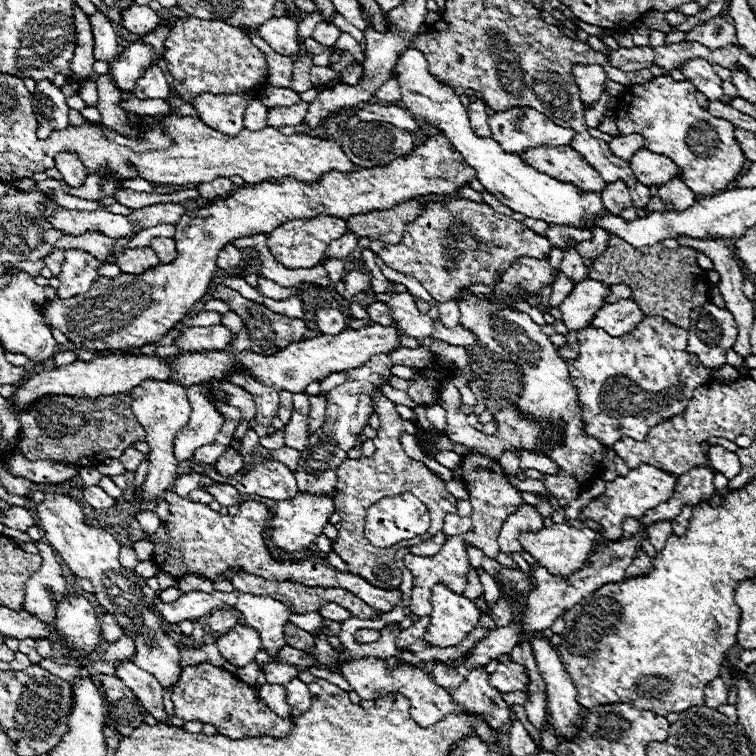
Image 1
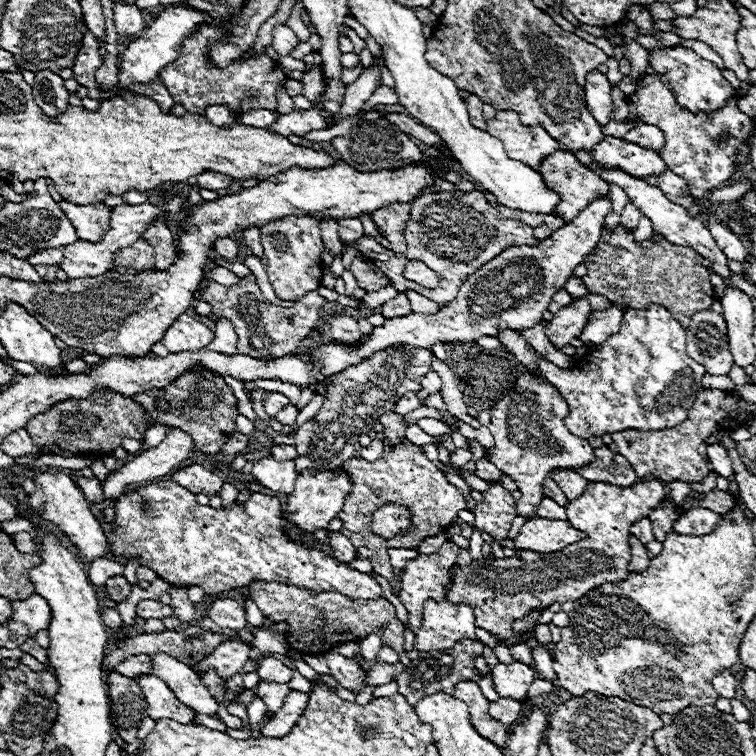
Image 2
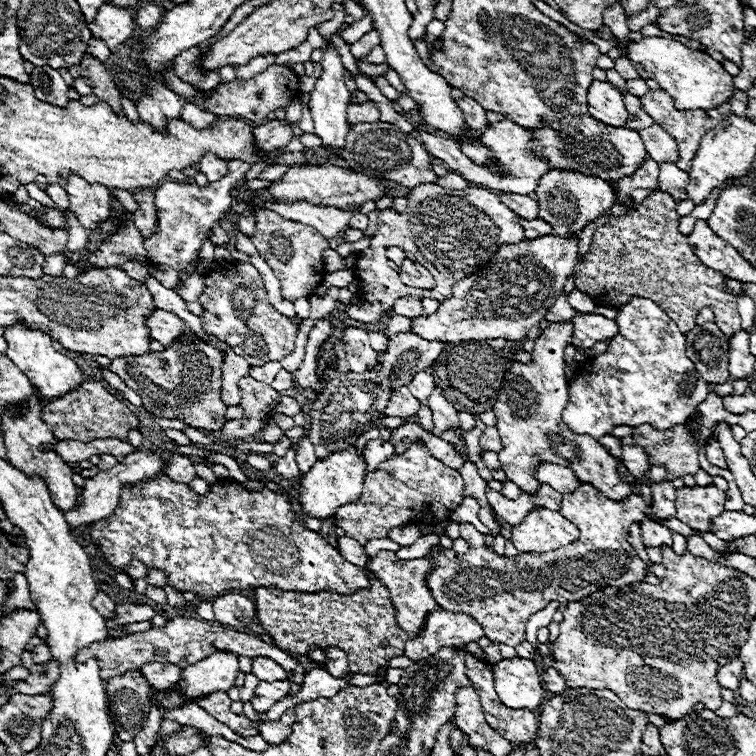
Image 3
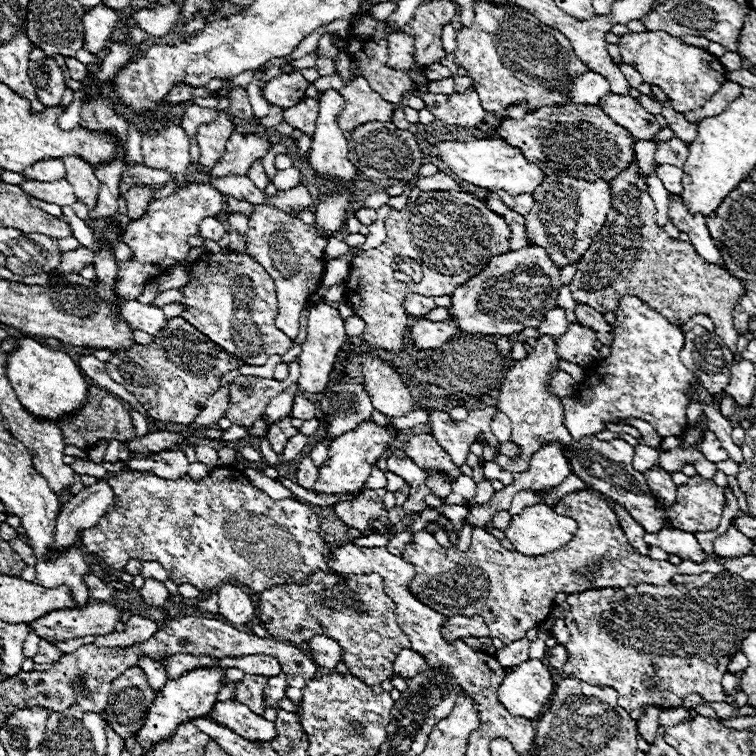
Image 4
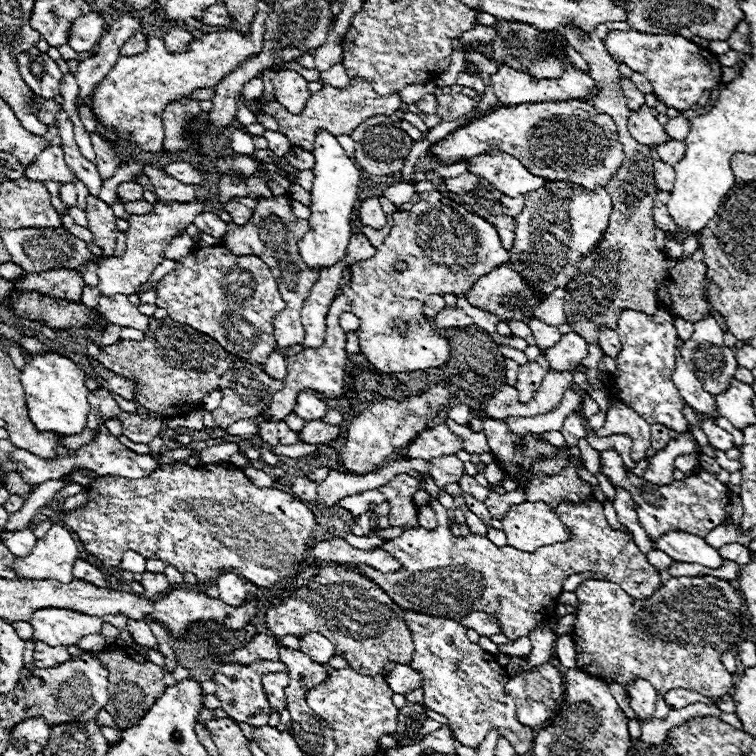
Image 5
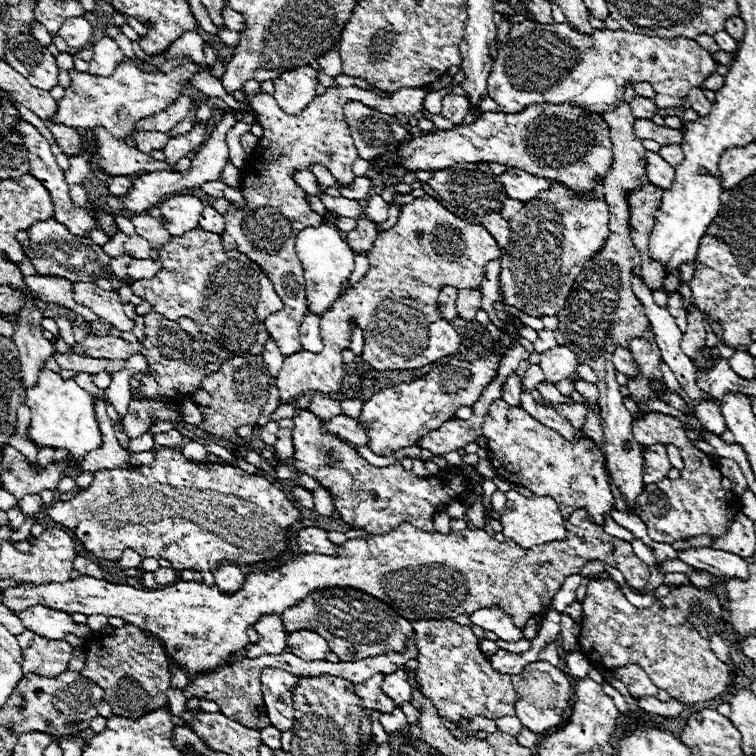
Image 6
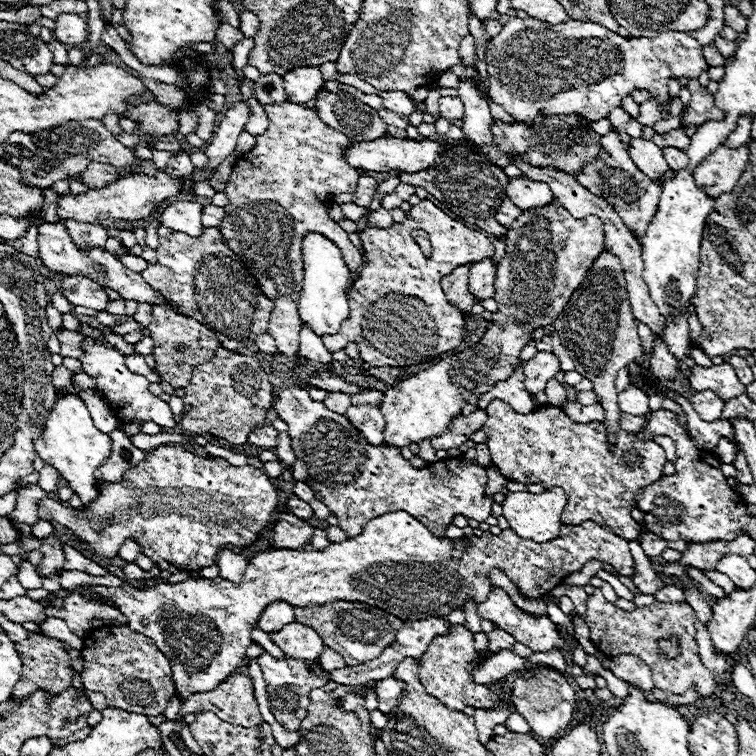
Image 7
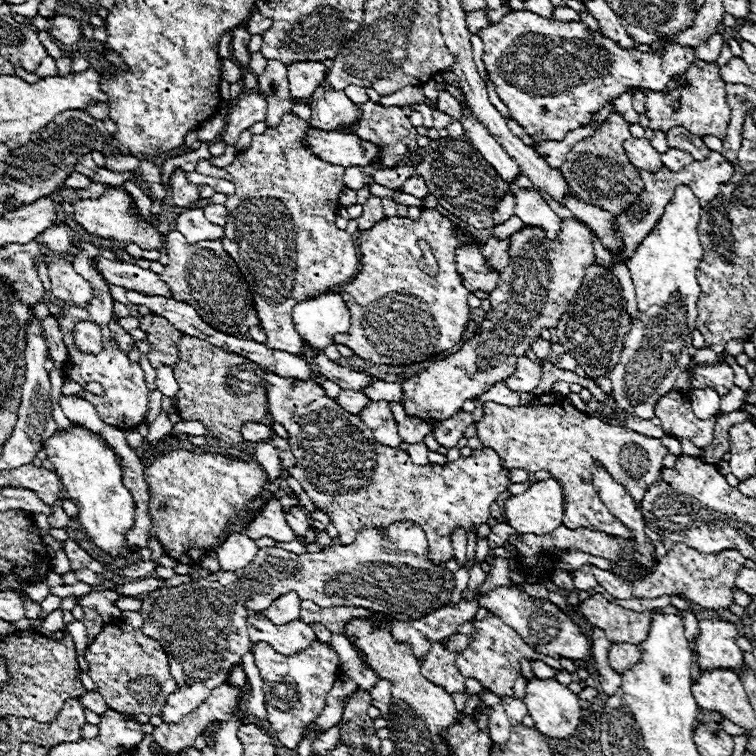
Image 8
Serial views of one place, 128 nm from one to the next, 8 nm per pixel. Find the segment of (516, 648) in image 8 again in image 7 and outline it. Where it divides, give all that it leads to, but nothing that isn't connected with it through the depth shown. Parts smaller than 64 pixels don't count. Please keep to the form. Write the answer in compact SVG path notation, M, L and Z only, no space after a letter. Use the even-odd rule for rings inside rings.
M494 626L494 630L488 632L486 636L488 636L488 652L486 652L486 654L476 652L476 656L478 656L478 660L480 660L478 668L484 664L484 660L488 660L490 656L494 656L496 652L500 652L500 650L512 650L514 644L516 644L514 636L510 636L508 632L504 632L502 628L496 628L496 626Z

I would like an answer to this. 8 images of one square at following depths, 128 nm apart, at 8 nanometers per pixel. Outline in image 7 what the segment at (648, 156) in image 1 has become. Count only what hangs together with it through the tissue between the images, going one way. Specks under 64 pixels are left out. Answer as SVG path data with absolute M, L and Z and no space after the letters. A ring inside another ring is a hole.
M442 96L440 98L440 114L448 120L464 116L464 104L458 96ZM538 116L530 126L522 122L504 124L500 120L494 120L492 134L508 156L526 152L530 164L554 166L568 174L576 174L584 160L592 162L600 152L600 136L590 130L590 124L586 120L580 120L576 116ZM378 138L372 142L352 142L346 152L344 152L344 160L358 170L374 170L374 172L390 172L390 170L398 170L398 172L416 172L420 168L430 168L434 164L434 158L444 150L444 146L424 140L424 142L416 142L416 140L400 140L400 138Z

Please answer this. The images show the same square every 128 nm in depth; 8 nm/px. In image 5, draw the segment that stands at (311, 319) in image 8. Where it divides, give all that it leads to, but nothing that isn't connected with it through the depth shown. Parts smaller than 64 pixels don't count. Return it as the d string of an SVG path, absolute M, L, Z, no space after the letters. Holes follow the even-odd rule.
M328 132L316 134L314 144L314 188L312 188L312 216L310 216L310 230L298 242L298 252L310 270L324 270L334 266L346 258L346 248L352 234L352 218L350 212L356 206L356 194L360 184L360 170L352 164L352 160L344 154L342 146L338 144L336 136Z

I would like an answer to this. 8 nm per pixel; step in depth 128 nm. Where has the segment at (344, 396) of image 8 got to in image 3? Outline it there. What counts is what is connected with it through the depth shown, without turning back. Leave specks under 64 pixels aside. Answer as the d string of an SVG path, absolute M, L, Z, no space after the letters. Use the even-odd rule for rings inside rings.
M282 396L282 400L276 402L276 408L278 408L278 412L282 412L286 416L296 416L302 412L302 404L290 396Z

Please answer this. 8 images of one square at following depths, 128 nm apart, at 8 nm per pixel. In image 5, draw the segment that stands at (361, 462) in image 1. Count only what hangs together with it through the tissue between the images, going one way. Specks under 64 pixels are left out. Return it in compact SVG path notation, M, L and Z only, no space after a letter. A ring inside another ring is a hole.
M440 424L420 432L420 436L412 440L406 452L410 458L434 458L456 454L458 450L462 450L462 438L454 434L446 424Z

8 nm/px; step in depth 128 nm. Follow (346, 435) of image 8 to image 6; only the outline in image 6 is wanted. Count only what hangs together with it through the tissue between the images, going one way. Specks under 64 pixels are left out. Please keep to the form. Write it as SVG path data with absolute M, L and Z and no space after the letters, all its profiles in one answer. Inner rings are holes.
M300 408L292 416L292 442L294 442L294 466L300 474L312 476L322 488L332 494L334 508L350 528L362 528L366 532L388 532L396 524L408 520L416 528L434 532L434 514L452 502L462 502L472 496L470 478L460 468L444 468L434 476L420 478L412 470L404 470L400 462L390 468L376 468L368 464L350 442L322 430L324 420L314 412Z

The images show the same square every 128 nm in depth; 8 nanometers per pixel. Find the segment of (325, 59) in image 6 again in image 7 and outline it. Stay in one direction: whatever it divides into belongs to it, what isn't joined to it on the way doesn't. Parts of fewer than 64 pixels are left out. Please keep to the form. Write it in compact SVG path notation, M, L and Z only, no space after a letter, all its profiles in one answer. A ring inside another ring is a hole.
M338 74L338 80L340 80L340 82L344 82L344 84L354 86L354 88L358 88L358 90L360 90L360 92L364 92L364 94L374 94L374 92L376 92L368 82L364 82L364 80L356 78L356 76L342 76L342 74Z

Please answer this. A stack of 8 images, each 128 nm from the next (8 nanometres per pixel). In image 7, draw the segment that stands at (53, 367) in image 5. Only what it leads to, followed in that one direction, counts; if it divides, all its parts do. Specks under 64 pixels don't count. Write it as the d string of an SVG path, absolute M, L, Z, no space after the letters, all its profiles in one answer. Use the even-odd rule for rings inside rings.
M68 394L54 402L54 408L48 416L48 424L42 432L42 440L36 440L34 448L46 464L52 464L58 470L58 474L68 482L68 488L72 488L72 492L82 500L84 506L98 498L100 480L94 478L94 472L112 454L110 436L94 426L90 412L80 398Z

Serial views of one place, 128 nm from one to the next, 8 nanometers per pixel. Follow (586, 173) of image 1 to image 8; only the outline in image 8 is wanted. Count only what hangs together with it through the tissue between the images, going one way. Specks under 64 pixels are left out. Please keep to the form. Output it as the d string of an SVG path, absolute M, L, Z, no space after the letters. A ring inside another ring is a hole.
M562 220L558 240L548 240L548 238L544 238L544 232L540 232L538 228L528 228L528 226L520 228L516 234L512 234L510 240L512 240L510 242L512 260L500 274L500 282L496 284L496 288L490 292L492 310L486 312L480 334L476 334L474 338L464 342L464 346L456 354L450 354L450 356L434 362L428 370L420 372L418 376L414 376L402 384L402 388L404 388L402 406L408 414L418 416L418 418L448 420L462 408L464 400L474 400L476 396L488 392L498 382L504 382L508 376L512 376L512 372L516 370L518 358L526 354L526 350L532 346L532 340L540 338L540 330L544 330L544 328L552 330L558 326L572 296L576 294L578 286L584 280L584 270L594 264L592 232L584 224L574 222L574 220Z

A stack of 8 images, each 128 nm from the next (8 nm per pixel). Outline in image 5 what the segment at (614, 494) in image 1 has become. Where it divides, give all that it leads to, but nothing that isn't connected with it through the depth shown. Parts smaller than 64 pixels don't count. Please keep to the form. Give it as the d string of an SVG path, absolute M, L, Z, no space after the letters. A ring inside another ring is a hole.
M421 473L414 501L417 507L426 504L432 507L438 520L436 530L410 528L400 536L376 546L398 558L402 568L398 572L384 574L366 564L342 564L344 568L356 570L382 588L396 604L400 604L402 610L452 620L462 620L472 612L488 612L502 622L504 636L515 641L528 636L538 624L552 620L562 594L562 584L572 574L592 570L598 574L598 578L616 582L626 594L638 600L646 600L660 588L660 574L626 534L610 528L604 518L602 504L596 500L560 504L560 508L555 510L562 522L572 530L568 542L544 546L536 552L520 552L510 546L498 548L482 534L454 536L448 527L447 509L427 494L424 477Z

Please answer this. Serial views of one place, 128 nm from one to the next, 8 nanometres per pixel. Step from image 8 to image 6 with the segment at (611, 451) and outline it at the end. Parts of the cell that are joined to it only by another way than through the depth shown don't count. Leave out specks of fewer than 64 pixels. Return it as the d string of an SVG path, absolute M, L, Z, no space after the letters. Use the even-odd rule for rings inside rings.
M504 400L492 402L482 424L482 434L488 438L486 452L496 476L528 488L536 496L552 496L556 504L560 504L560 512L566 520L576 510L588 512L596 524L602 524L606 514L610 516L614 508L610 476L606 472L604 454L594 440L580 438L578 442L570 442L556 430L542 426L526 410L508 406ZM652 444L642 450L644 458L644 472L642 472L642 482L644 484L654 484L666 478L666 472L672 468L668 462L668 454L662 444Z

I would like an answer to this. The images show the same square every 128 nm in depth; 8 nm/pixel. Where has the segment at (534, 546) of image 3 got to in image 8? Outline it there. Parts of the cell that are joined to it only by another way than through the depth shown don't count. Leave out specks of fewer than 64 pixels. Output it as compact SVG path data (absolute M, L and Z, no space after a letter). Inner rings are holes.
M538 480L524 494L512 496L504 502L504 510L508 514L508 524L520 534L550 534L558 526L562 526L562 490L556 480Z

